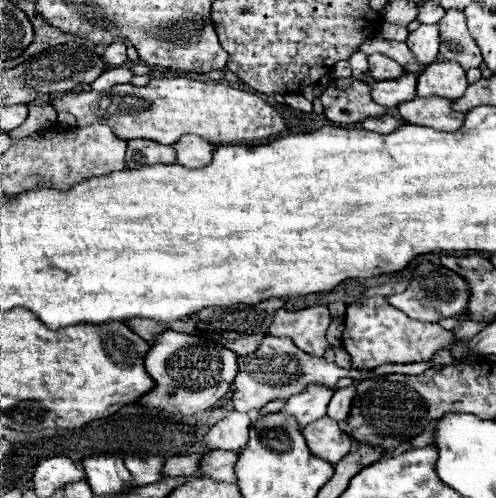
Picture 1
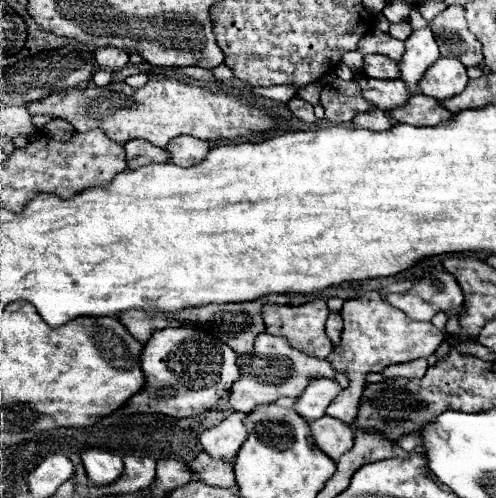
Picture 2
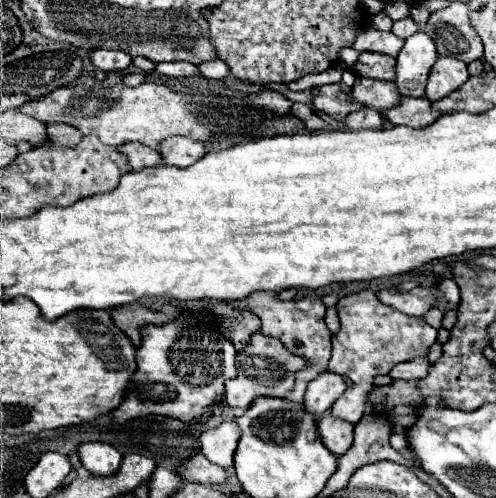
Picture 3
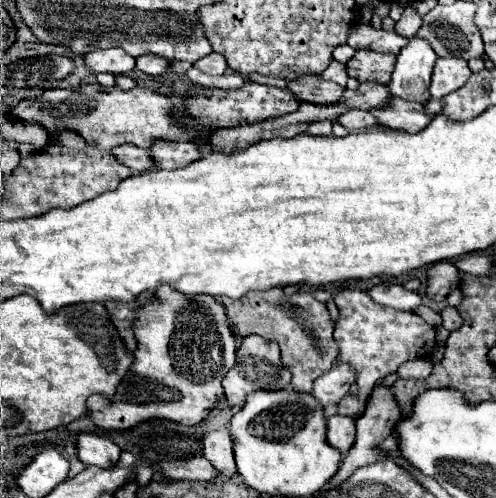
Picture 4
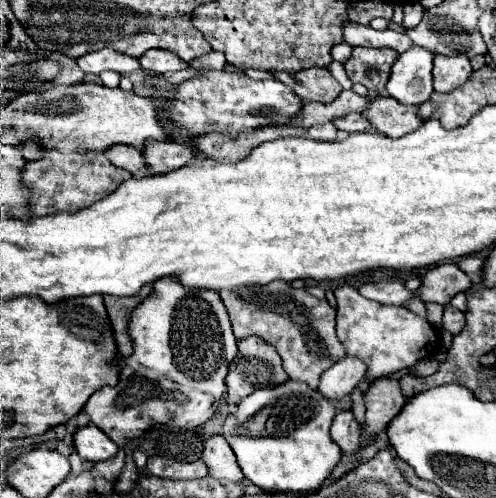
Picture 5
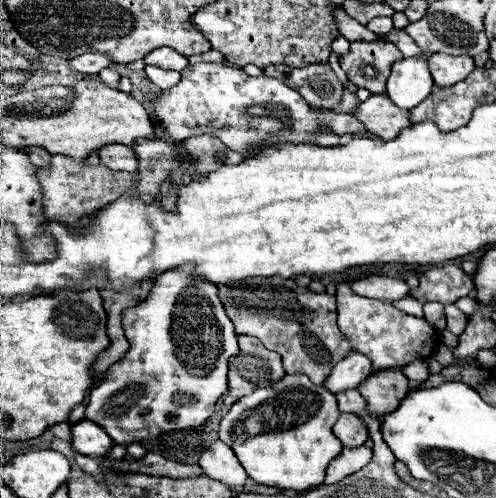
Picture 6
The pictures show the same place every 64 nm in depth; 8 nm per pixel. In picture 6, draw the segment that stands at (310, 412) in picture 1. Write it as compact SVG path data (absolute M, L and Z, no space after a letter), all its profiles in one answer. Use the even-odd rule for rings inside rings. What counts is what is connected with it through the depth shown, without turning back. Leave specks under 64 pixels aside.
M350 352L332 368L328 378L324 380L324 388L328 388L328 392L332 394L358 388L358 384L362 384L370 376L370 372L370 360L360 352Z

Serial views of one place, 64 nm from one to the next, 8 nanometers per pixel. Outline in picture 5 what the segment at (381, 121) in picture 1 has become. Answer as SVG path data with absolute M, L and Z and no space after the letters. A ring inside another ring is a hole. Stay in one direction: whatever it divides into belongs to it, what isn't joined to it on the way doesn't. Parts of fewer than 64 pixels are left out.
M360 112L336 118L334 126L338 130L346 130L346 132L370 132L372 130L372 126L368 124L368 118L364 114L360 114Z

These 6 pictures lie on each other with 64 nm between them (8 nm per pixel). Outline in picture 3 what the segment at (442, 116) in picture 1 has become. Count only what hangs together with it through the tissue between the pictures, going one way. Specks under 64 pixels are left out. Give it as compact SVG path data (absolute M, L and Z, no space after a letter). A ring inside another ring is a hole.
M402 98L402 102L396 108L390 108L382 112L386 120L390 120L394 126L404 124L410 128L424 128L434 124L442 112L432 110L432 102L428 98Z

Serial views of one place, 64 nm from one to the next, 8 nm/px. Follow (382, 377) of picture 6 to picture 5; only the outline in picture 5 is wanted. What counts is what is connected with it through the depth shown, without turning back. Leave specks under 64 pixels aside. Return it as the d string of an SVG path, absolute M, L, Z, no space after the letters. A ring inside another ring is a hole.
M380 378L376 380L364 394L366 400L366 420L362 426L362 444L360 450L366 448L378 434L388 430L388 424L406 404L406 398L400 392L398 380Z

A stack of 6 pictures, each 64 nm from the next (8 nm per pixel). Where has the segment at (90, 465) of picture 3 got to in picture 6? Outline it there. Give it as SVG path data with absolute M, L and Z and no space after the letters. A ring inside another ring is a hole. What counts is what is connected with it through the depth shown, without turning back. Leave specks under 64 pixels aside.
M80 420L78 424L72 426L72 446L76 452L100 460L100 458L108 456L114 442L92 420Z

